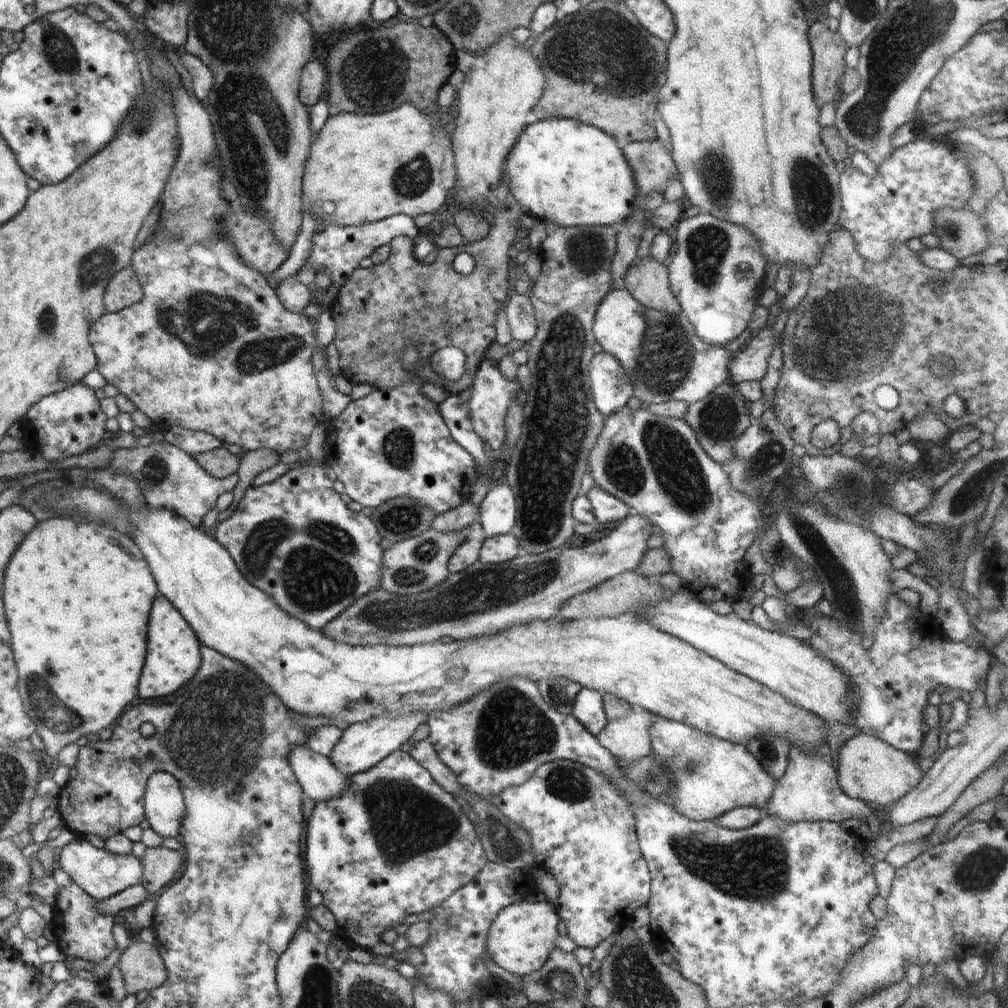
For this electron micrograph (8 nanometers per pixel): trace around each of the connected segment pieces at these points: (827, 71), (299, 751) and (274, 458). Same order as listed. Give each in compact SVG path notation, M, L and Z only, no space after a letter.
M811 21L807 34L813 54L811 79L817 105L838 103L841 98L839 80L846 67L844 54L849 44L839 31L828 29L826 21Z
M305 744L293 746L288 762L296 780L303 788L304 797L314 802L340 798L349 787L349 778L337 769L328 757L310 750Z
M254 449L253 451L246 451L239 458L239 469L237 470L239 481L237 482L233 492L233 501L231 505L223 512L218 513L218 520L225 521L234 513L236 505L239 504L242 498L243 492L247 488L252 488L252 480L255 476L258 476L260 472L272 468L275 464L278 464L280 454L270 449Z

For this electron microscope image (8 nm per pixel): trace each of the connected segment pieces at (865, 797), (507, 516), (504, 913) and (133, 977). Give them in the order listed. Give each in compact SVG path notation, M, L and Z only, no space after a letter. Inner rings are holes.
M860 733L846 741L838 750L836 762L840 788L853 799L868 804L891 807L910 792L923 775L915 755L905 753L885 740Z
M507 484L488 491L478 512L486 538L510 534L515 525L516 509L515 496Z
M548 900L543 902L520 901L509 904L496 915L487 934L487 951L490 958L516 976L540 970L560 939L559 914Z
M131 942L121 954L117 965L125 980L127 994L136 995L140 990L151 991L167 982L166 962L159 946L159 942Z

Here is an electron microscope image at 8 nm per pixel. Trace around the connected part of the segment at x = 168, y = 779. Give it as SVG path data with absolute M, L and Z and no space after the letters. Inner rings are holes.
M155 772L147 786L144 799L148 825L164 838L179 839L187 815L182 785L170 773Z

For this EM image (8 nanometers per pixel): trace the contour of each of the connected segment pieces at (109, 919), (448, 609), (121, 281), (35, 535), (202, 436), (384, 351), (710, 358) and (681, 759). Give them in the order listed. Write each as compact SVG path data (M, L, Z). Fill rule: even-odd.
M74 881L65 887L59 887L57 901L51 909L50 924L55 936L55 944L66 956L98 963L117 948L112 935L112 927L116 924L116 914L103 913L97 909L97 902L100 901L86 894Z
M630 514L606 538L601 538L583 547L567 548L564 545L552 550L528 555L522 553L503 563L481 563L479 560L462 572L450 573L448 578L430 590L413 595L397 595L376 587L366 596L360 597L335 619L332 619L322 632L336 642L350 646L404 645L412 646L440 641L444 636L463 641L488 636L503 631L516 623L534 619L549 619L559 614L560 605L582 591L597 587L613 576L638 570L648 548L648 538L653 534L653 526L645 516Z
M128 267L119 270L104 291L104 304L107 313L122 311L143 299L143 287L139 283L135 269Z
M54 517L50 520L40 521L40 528L28 536L24 541L24 548L16 552L16 560L12 560L12 568L3 572L3 601L5 606L8 630L10 631L9 644L17 668L17 689L21 696L24 710L31 718L35 730L42 738L46 752L51 760L63 750L70 742L78 742L80 736L86 734L98 734L100 730L108 728L112 722L122 716L124 708L132 704L132 700L138 696L140 670L147 656L148 621L154 600L158 596L158 582L151 572L147 559L138 553L138 545L128 535L122 534L116 529L110 529L98 522L88 520L75 521L72 517Z
M170 427L164 430L164 436L170 444L180 447L184 452L193 456L216 450L224 445L212 434L180 427Z
M493 200L495 212L492 213L488 218L491 222L491 229L489 230L488 236L484 237L481 241L476 241L473 243L466 242L465 244L460 245L459 247L448 248L448 247L436 247L433 242L428 241L426 238L420 238L415 241L411 238L405 236L395 236L390 242L391 246L390 256L383 262L377 265L372 265L368 268L362 268L360 266L354 269L354 272L348 277L348 280L340 287L339 292L335 296L335 299L330 305L329 311L330 314L333 315L333 319L335 322L335 333L333 343L336 345L338 352L340 354L340 364L342 364L342 368L348 368L350 370L351 377L345 377L352 384L358 383L368 383L372 386L376 391L391 389L399 387L400 385L406 384L408 382L416 381L418 378L422 384L432 383L438 384L438 386L442 386L444 390L446 390L449 394L460 395L464 390L468 390L468 388L472 388L473 380L475 379L475 370L477 366L481 363L481 360L485 358L485 354L490 348L490 346L495 342L495 321L496 314L499 313L502 309L507 305L507 297L508 297L508 248L513 243L513 241L520 239L521 231L517 226L517 218L524 212L521 206L512 201L512 205L508 206L509 208L505 208L501 206L499 202ZM460 252L468 252L474 257L476 262L475 268L472 273L468 276L463 275L462 273L458 273L452 263L454 257ZM432 342L432 355L436 350L440 350L444 347L456 347L459 348L465 354L466 362L467 362L467 370L463 374L463 377L459 381L451 381L447 378L444 378L442 375L439 375L435 370L432 370L430 358L419 358L418 362L414 364L414 366L406 366L405 365L405 351L408 346L420 346L420 344L430 344Z
M625 288L610 290L602 299L595 314L593 333L603 350L614 356L624 367L633 386L633 396L642 403L663 403L674 399L692 404L708 396L718 385L731 383L729 362L734 358L734 352L728 347L705 343L695 333L692 323L689 323L682 310L672 314L646 308Z
M660 715L652 716L649 730L651 753L657 758L657 763L661 764L661 770L665 774L674 774L675 782L678 784L678 788L676 788L678 796L672 798L674 806L670 807L676 807L681 815L697 821L711 821L736 807L756 807L762 817L769 814L767 809L776 780L766 772L766 769L756 760L744 743L720 740L700 732L686 723L667 719Z

